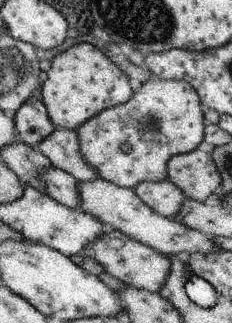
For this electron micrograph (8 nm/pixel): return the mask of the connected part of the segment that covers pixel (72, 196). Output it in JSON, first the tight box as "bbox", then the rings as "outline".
{"bbox":[43,166,80,209],"outline":[[[50,166],[43,174],[45,192],[60,204],[78,209],[80,194],[78,194],[78,181],[62,169]]]}

